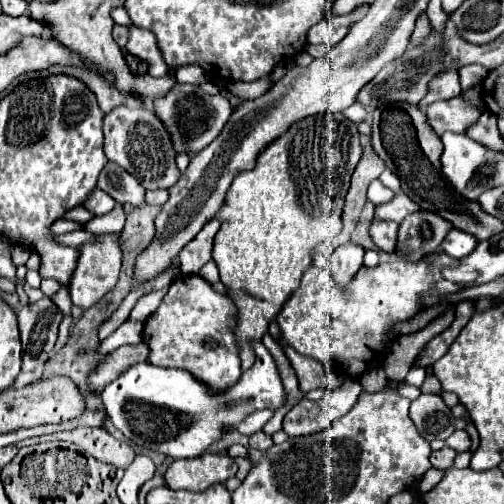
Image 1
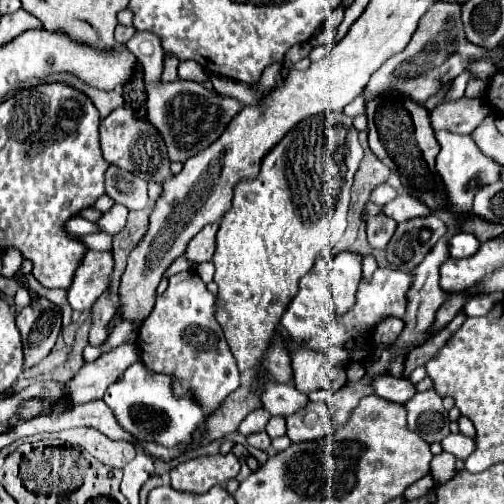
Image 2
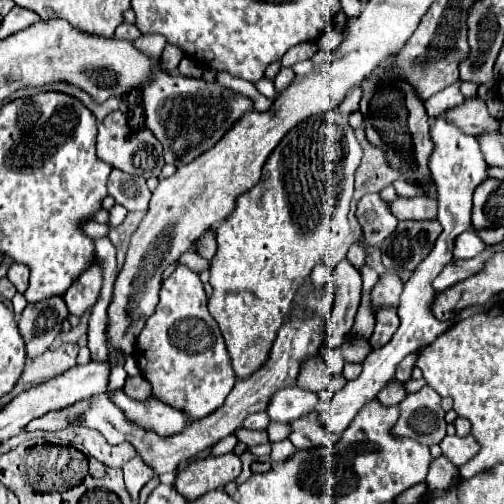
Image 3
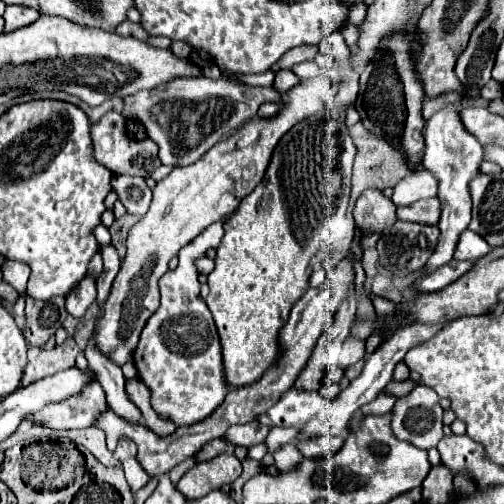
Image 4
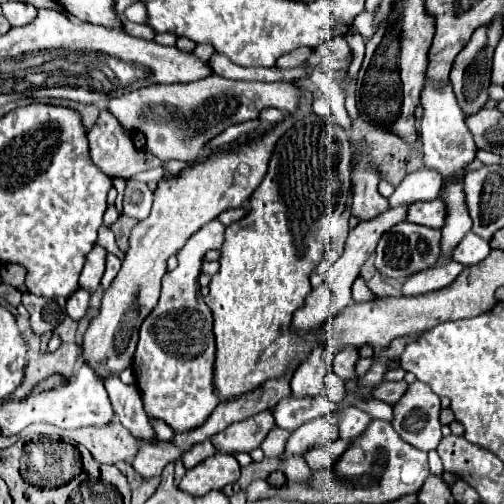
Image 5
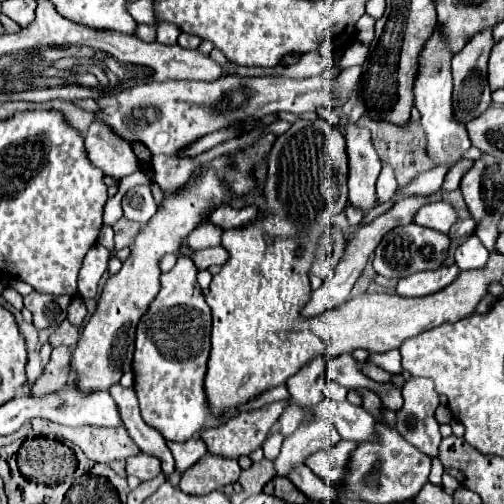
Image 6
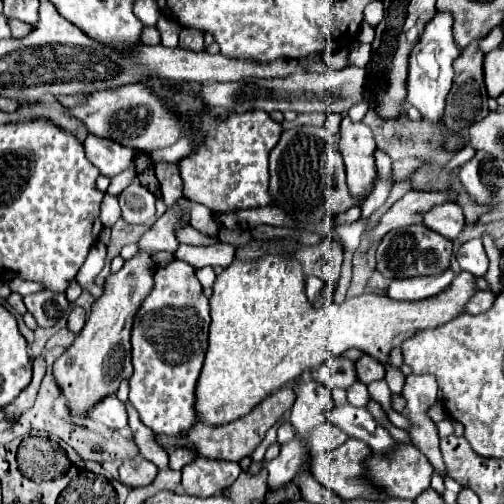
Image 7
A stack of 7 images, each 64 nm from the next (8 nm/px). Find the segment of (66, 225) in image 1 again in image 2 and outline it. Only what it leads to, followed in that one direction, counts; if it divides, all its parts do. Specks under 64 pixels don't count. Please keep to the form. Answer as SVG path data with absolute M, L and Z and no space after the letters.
M70 218L66 224L64 224L64 230L72 236L78 236L78 234L92 234L92 232L98 232L98 226L94 222L88 222L84 218Z

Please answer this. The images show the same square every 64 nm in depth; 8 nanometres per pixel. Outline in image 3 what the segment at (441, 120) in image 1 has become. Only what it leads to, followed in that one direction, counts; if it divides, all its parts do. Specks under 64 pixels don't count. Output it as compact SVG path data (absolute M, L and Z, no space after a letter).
M482 98L464 100L460 106L454 106L440 114L448 124L460 128L464 134L478 136L486 130L498 130L498 120L488 114L486 102Z

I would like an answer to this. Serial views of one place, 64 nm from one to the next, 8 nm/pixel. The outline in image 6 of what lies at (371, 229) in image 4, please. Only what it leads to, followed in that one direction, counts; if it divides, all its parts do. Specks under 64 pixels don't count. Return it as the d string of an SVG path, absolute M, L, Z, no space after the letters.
M354 124L346 128L346 152L350 164L350 204L368 214L372 208L378 206L376 180L380 176L382 164L376 156L376 150L372 148L366 128L356 128Z

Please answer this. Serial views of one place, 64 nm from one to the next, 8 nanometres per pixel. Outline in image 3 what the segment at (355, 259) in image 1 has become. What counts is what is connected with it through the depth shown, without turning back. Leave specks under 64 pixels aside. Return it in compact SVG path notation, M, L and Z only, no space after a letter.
M348 258L340 260L340 264L330 274L330 284L334 286L334 310L328 320L326 332L328 338L324 342L326 348L338 348L348 338L350 328L354 324L356 310L360 306L362 294L362 278L360 270L348 262Z

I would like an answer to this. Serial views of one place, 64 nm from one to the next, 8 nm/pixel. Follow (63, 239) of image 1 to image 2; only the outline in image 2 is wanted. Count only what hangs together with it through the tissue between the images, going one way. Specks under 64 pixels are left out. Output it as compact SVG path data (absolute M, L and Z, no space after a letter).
M104 232L84 234L84 236L76 236L76 238L82 240L84 244L88 244L88 248L96 248L96 250L110 250L112 248L112 236L108 236Z

